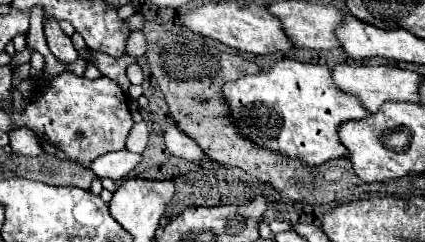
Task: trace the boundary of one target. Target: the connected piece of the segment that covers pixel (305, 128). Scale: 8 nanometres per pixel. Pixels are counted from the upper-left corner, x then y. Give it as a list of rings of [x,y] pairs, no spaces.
[[[283,59],[269,71],[225,83],[221,95],[231,111],[229,119],[237,123],[237,131],[243,137],[263,149],[305,161],[305,165],[313,167],[347,155],[347,149],[337,139],[339,123],[369,115],[355,97],[335,87],[329,67],[299,63],[295,59]]]

